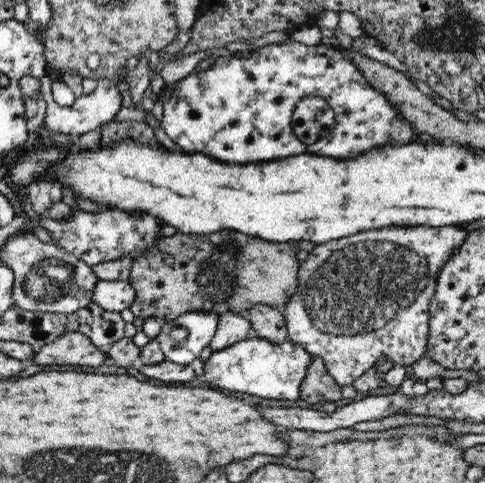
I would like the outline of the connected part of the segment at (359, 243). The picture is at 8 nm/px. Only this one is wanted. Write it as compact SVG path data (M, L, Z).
M390 227L316 245L301 262L298 287L286 306L287 335L312 356L319 355L340 385L364 375L382 355L396 365L410 365L425 356L430 306L441 267L465 242L468 231L458 227Z

